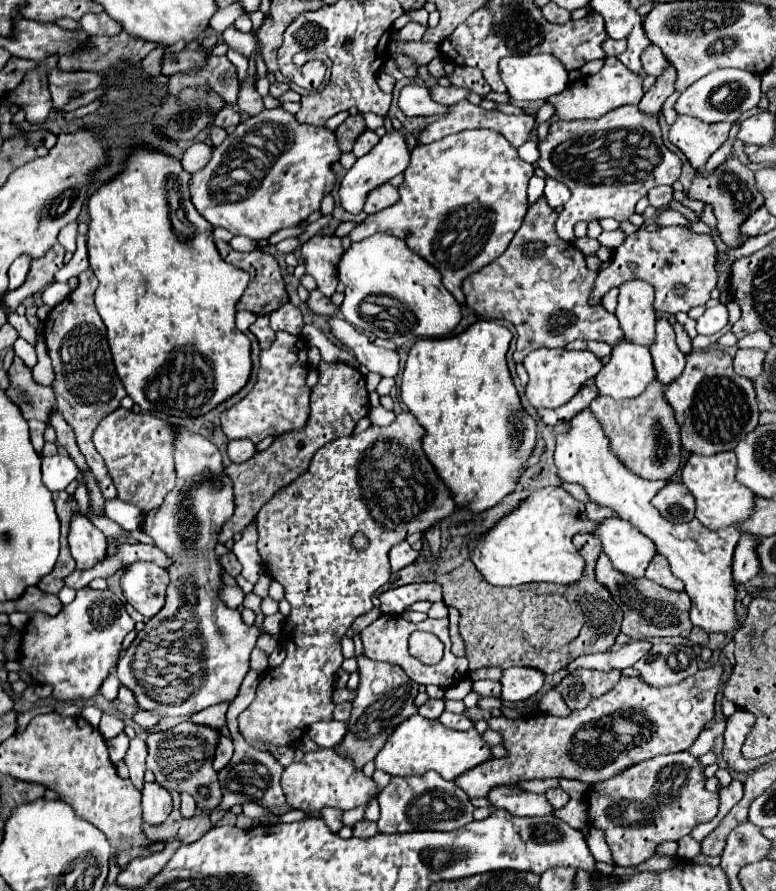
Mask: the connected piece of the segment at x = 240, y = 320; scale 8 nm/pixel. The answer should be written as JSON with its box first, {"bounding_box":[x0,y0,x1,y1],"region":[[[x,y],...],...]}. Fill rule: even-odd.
{"bounding_box":[236,311,256,331],"region":[[[238,311],[236,313],[236,327],[240,329],[240,331],[248,331],[248,327],[252,325],[256,321],[256,315],[252,315],[250,311]]]}

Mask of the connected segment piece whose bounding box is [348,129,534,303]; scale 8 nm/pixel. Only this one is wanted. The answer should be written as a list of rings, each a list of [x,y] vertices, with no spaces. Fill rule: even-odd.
[[[472,129],[448,135],[430,145],[418,145],[412,151],[408,169],[404,171],[404,183],[398,189],[400,203],[380,211],[380,215],[368,215],[350,231],[348,237],[352,243],[368,239],[374,233],[388,233],[404,239],[412,251],[422,255],[428,263],[432,263],[432,267],[442,273],[444,285],[460,303],[464,303],[464,293],[460,289],[462,281],[500,257],[510,245],[514,233],[520,229],[522,219],[528,211],[526,187],[532,175],[534,167],[522,161],[516,147],[492,129]]]

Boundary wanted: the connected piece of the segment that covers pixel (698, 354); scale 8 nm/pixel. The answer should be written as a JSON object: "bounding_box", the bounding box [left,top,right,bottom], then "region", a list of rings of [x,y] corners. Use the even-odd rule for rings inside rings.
{"bounding_box":[664,349,760,455],"region":[[[722,349],[692,351],[686,357],[686,369],[680,375],[680,379],[676,379],[676,383],[666,387],[664,399],[674,409],[676,423],[680,425],[680,431],[682,431],[682,447],[694,455],[716,455],[722,451],[732,451],[738,445],[738,441],[742,441],[750,431],[754,431],[760,417],[752,381],[746,377],[740,377],[732,369],[732,357]]]}

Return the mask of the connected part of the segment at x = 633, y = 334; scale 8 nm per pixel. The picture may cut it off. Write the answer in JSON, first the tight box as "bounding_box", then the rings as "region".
{"bounding_box":[616,281,656,347],"region":[[[632,281],[620,287],[616,317],[628,341],[650,347],[656,339],[656,311],[652,311],[652,287]]]}

